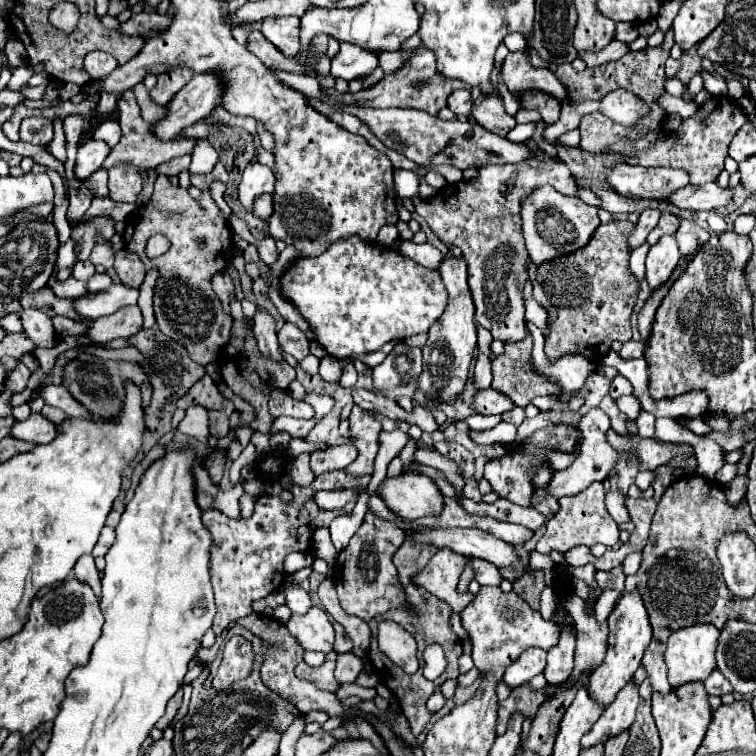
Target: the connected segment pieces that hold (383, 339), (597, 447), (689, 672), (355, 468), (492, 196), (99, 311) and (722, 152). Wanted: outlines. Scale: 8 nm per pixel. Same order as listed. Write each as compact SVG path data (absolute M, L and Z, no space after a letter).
M356 236L334 242L316 258L294 260L282 280L282 294L314 326L316 342L336 358L374 352L394 338L428 332L446 304L438 270L428 270L396 250L368 244Z
M590 408L578 422L576 426L584 440L582 440L582 448L580 448L580 454L578 458L572 462L570 468L566 470L560 470L560 472L554 472L554 478L548 486L548 492L554 496L554 498L562 498L562 496L572 496L572 494L578 494L582 492L588 484L592 482L604 482L608 478L608 474L614 470L614 466L618 464L618 452L608 444L606 440L606 432L610 428L610 420L608 416L600 410L600 408Z
M708 624L690 626L690 628L676 630L670 634L668 646L664 652L664 662L668 668L668 682L672 688L678 688L678 686L688 684L688 682L700 682L700 680L708 678L708 674L716 668L714 650L716 650L718 636L720 636L720 630L714 626L708 626Z
M354 405L348 418L352 430L352 442L358 448L358 458L346 470L350 474L372 474L374 458L378 452L378 434L382 432L380 420L376 420L368 411Z
M528 158L528 162L518 162L516 166L482 166L478 176L474 180L460 180L456 184L446 184L440 192L436 192L432 198L424 200L420 196L412 198L416 206L416 214L422 216L432 232L442 240L446 246L458 246L468 262L468 286L474 298L476 306L476 322L490 330L494 340L508 342L520 342L528 336L526 320L524 320L524 298L522 288L528 280L526 274L526 246L522 238L522 218L520 218L520 202L524 200L524 194L536 186L550 184L562 194L576 196L576 180L568 166L556 158Z
M118 282L118 284L112 284L108 290L74 298L74 310L82 318L98 320L102 316L114 314L122 306L136 304L136 300L138 300L138 290L128 290L126 286L120 286Z
M728 94L712 96L702 106L698 106L698 112L688 120L684 120L674 132L670 132L664 138L658 138L652 148L644 152L626 152L626 162L632 166L646 166L646 168L670 166L686 170L690 174L692 186L716 182L718 174L724 168L724 158L728 156L728 144L744 124L746 116L734 98L730 98Z

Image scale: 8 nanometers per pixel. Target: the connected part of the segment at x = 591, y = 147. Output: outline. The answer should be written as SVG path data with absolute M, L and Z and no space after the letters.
M600 112L584 116L580 122L580 136L582 136L580 146L582 146L582 150L586 150L590 154L606 152L606 146L618 142L620 138L636 136L636 134L640 134L640 132L628 130L628 128L612 122L610 118L606 118Z

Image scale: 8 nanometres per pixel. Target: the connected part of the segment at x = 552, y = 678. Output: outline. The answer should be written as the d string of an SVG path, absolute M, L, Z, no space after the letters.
M562 634L558 646L548 650L548 664L544 668L544 676L546 676L548 684L556 686L556 684L564 682L568 678L568 674L572 672L574 644L576 644L576 638L572 638L572 634Z

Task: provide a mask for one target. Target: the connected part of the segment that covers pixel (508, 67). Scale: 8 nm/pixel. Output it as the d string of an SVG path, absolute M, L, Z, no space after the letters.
M524 50L510 52L506 56L502 66L502 78L514 96L520 94L520 90L548 90L548 94L556 94L556 98L560 100L566 98L566 90L556 74L548 68L534 68L528 62Z

